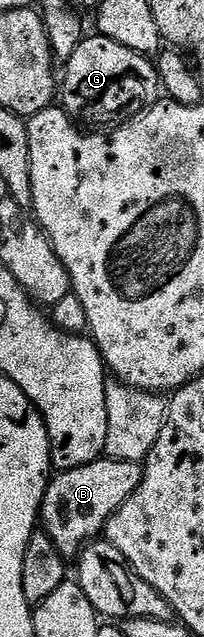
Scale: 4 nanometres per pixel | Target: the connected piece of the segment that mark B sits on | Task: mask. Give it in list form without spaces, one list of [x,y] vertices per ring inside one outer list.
[[[101,456],[95,462],[57,473],[48,483],[42,507],[42,526],[58,544],[58,552],[72,560],[82,547],[105,529],[114,511],[140,486],[144,466],[139,462],[123,462],[121,458]]]

